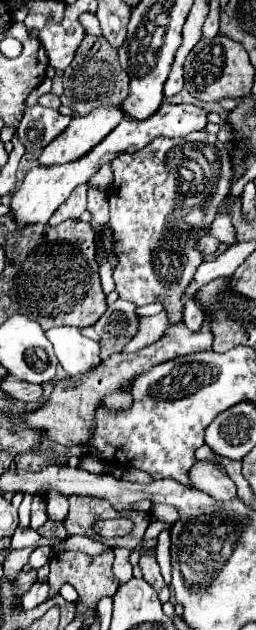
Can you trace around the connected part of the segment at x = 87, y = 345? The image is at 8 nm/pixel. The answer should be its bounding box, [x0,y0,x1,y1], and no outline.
[45,328,101,376]

